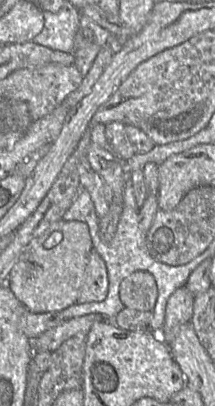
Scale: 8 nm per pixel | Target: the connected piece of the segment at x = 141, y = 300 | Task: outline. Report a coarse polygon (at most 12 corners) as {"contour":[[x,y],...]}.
{"contour":[[145,271],[122,281],[129,309],[152,312],[158,289]]}

